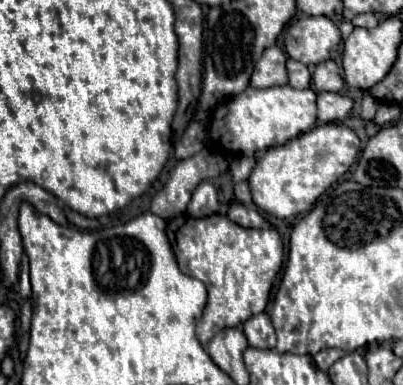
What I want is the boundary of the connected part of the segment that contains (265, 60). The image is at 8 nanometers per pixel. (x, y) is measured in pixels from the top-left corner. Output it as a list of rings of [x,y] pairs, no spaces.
[[[278,46],[266,48],[254,66],[254,72],[250,76],[250,86],[266,88],[266,86],[286,84],[284,64],[286,64],[286,56]]]

